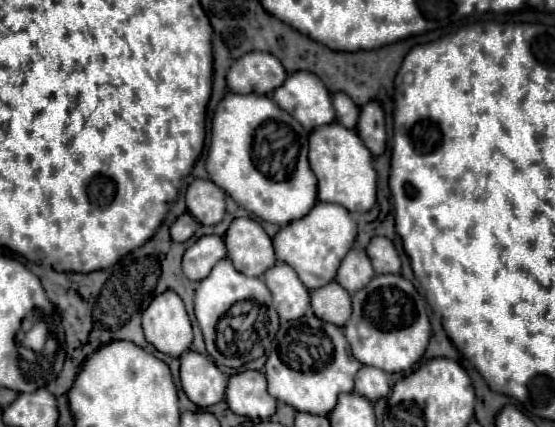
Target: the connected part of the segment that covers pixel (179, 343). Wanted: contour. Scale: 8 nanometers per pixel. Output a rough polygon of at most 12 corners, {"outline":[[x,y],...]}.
{"outline":[[174,291],[142,315],[146,341],[170,357],[192,345],[192,325]]}

